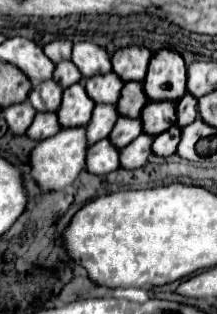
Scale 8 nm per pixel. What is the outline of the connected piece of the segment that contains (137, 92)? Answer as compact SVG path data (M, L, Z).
M127 83L117 101L117 111L123 117L137 119L145 105L147 105L147 97L143 93L143 83Z

